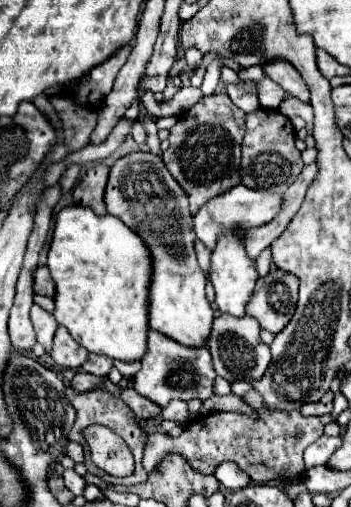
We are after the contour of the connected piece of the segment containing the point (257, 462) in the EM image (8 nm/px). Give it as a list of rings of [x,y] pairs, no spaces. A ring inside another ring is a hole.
[[[254,389],[246,391],[242,401],[246,405],[252,407],[252,415],[246,413],[210,413],[210,415],[200,415],[202,419],[192,421],[184,433],[180,437],[170,437],[168,433],[152,433],[148,435],[148,443],[144,449],[144,469],[150,473],[168,453],[180,453],[182,457],[186,457],[186,461],[192,465],[192,469],[196,469],[202,475],[212,475],[214,469],[222,463],[222,461],[234,461],[254,483],[270,483],[270,481],[278,481],[278,479],[290,479],[290,481],[300,481],[304,477],[304,459],[302,453],[304,449],[314,443],[322,433],[324,433],[324,423],[320,421],[320,417],[304,417],[300,411],[272,411],[264,405],[264,399],[260,397],[260,393],[256,393]]]

